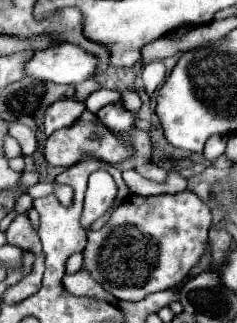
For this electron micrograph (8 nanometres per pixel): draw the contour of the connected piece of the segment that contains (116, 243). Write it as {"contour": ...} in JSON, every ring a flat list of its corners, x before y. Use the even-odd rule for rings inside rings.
{"contour":[[190,190,178,194,160,194,160,196,132,194,112,212,110,222,102,230,88,232,88,246,84,250,84,268,118,300,126,302,144,300,152,292,176,288,186,280,190,268,200,260,204,252,210,224,212,224,210,208]]}

